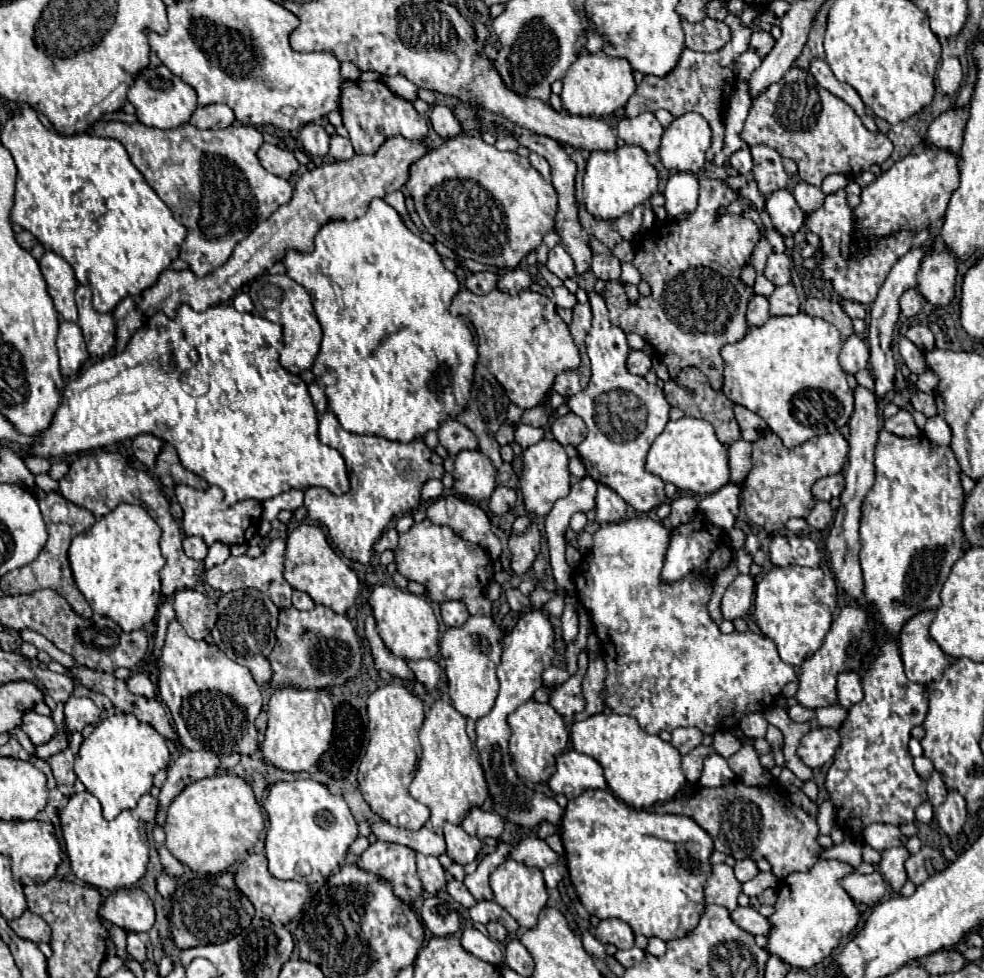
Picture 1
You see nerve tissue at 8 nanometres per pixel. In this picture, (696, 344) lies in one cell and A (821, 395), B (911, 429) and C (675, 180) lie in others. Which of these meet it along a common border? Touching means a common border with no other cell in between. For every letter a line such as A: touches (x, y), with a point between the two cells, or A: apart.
A: touches (722, 357)
B: apart
C: touches (696, 205)

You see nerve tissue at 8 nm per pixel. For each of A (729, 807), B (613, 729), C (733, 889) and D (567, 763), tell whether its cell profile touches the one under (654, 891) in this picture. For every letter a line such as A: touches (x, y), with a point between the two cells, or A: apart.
A: touches (695, 821)
B: touches (626, 802)
C: touches (707, 885)
D: touches (585, 790)

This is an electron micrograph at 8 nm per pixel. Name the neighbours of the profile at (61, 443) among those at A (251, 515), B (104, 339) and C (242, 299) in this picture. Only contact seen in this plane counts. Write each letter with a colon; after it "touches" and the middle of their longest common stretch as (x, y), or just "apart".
A: touches (235, 502)
B: touches (106, 355)
C: touches (241, 311)

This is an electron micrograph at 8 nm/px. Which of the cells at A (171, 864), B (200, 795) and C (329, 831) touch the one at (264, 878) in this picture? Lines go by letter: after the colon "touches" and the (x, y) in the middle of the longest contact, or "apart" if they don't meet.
A: apart
B: touches (242, 857)
C: touches (281, 878)

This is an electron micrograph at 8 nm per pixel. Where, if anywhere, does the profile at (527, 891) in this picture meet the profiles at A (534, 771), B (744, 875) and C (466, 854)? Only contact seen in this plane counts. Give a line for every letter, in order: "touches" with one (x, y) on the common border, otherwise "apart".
A: apart
B: apart
C: apart

